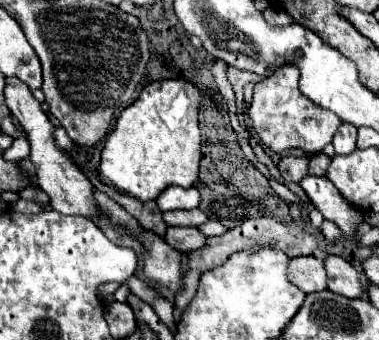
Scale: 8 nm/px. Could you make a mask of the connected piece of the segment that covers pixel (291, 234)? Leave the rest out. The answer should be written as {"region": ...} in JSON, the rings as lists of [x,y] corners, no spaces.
{"region":[[[250,218],[250,220],[244,220],[240,226],[232,228],[232,230],[226,230],[222,236],[214,236],[214,238],[208,238],[204,248],[200,250],[194,250],[188,254],[190,258],[190,272],[188,276],[184,276],[184,290],[178,294],[176,298],[176,308],[180,308],[184,312],[184,308],[188,306],[188,302],[192,300],[192,296],[196,294],[196,286],[198,286],[198,278],[200,274],[204,274],[206,270],[214,268],[214,266],[220,266],[224,264],[234,252],[258,252],[260,248],[278,248],[282,252],[286,252],[290,258],[294,256],[310,256],[316,248],[318,248],[318,242],[314,236],[310,236],[308,232],[304,232],[300,226],[296,224],[282,224],[274,218]]]}

